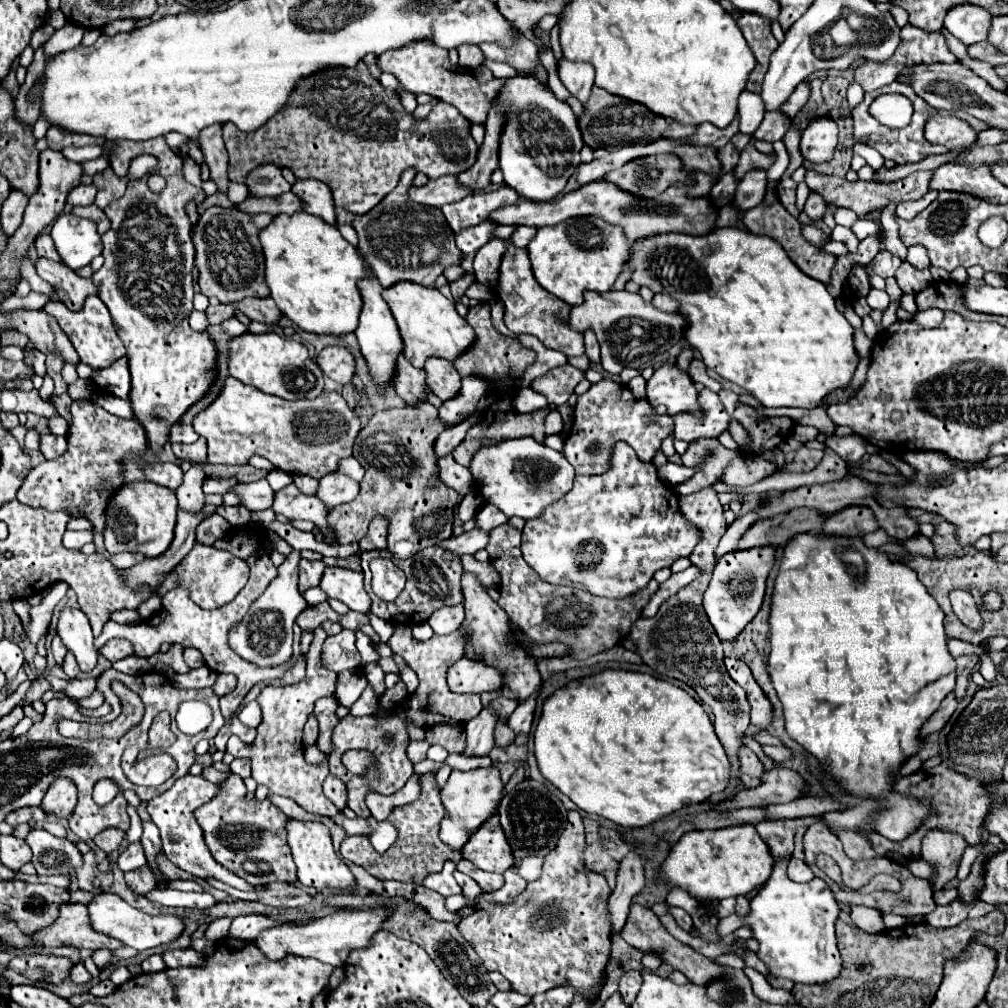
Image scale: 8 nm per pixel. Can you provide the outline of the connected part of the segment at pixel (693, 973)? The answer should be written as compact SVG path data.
M632 904L630 914L628 914L628 920L626 920L626 926L622 928L622 938L624 938L630 946L634 946L634 948L638 948L638 950L642 950L642 952L650 952L650 954L660 956L662 962L670 964L674 970L680 970L680 972L682 972L690 982L694 982L694 984L706 984L706 980L712 980L712 976L718 976L718 968L720 968L718 964L714 964L714 962L708 960L706 956L694 952L690 946L678 942L678 940L662 926L662 922L660 922L658 916L656 916L650 908L644 908L644 906L640 906L640 904Z

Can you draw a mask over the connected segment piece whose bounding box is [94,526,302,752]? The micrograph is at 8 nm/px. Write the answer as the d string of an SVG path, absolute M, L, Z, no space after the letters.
M248 526L246 530L240 530L240 532L234 532L232 536L224 538L224 540L216 540L214 544L218 544L218 548L230 548L230 552L234 552L234 556L246 560L250 554L256 554L256 564L250 568L250 580L248 580L248 588L242 588L242 592L228 604L224 604L222 608L216 608L216 610L204 610L200 608L198 604L190 602L190 598L186 596L186 592L178 590L178 592L168 592L164 598L162 598L162 608L160 608L160 614L154 614L152 618L148 618L146 622L138 622L138 624L118 624L114 620L108 620L104 624L104 630L102 634L94 640L94 646L100 650L108 640L112 638L126 638L132 642L134 646L134 652L136 656L150 656L154 654L156 650L160 650L160 647L165 642L168 644L182 644L182 646L192 646L196 650L202 652L204 656L204 662L210 670L216 670L220 674L234 674L238 678L238 686L234 692L226 694L220 698L220 710L222 710L222 716L226 718L226 724L222 726L222 730L218 732L218 736L214 738L214 744L216 744L216 750L218 752L226 752L226 742L232 734L236 734L242 742L250 744L256 736L256 730L250 730L246 726L242 726L238 720L228 720L230 714L238 708L238 704L242 702L242 698L248 694L248 690L258 684L258 682L266 682L266 680L274 680L274 678L280 678L284 676L286 670L290 670L294 666L294 662L297 661L301 655L300 641L302 630L297 625L293 626L294 639L293 639L293 655L290 661L288 661L282 668L258 668L246 660L242 660L236 652L230 650L228 646L228 630L232 624L236 624L238 620L242 620L242 616L248 612L248 606L252 604L252 600L262 594L266 590L266 586L270 584L270 580L276 576L276 566L272 564L270 560L270 550L264 548L264 542L258 542L262 540L262 534L256 534L256 532L262 532L260 528L256 526Z

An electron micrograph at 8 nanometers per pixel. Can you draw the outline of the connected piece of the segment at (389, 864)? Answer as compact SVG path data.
M424 774L420 798L412 804L394 808L390 812L390 816L386 818L398 830L398 838L392 848L388 848L384 854L380 854L372 848L370 838L366 834L360 834L360 836L346 836L342 840L340 854L342 854L342 858L362 866L366 872L370 872L372 876L376 876L380 880L398 880L398 882L420 884L424 880L424 876L428 876L430 872L440 872L444 860L458 862L462 858L460 850L446 848L438 838L438 824L442 818L444 818L444 808L440 802L440 792L434 782L434 774Z

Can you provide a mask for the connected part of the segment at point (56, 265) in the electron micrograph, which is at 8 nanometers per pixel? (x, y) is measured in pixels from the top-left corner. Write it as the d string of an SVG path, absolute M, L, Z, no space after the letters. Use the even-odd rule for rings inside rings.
M38 258L36 260L36 272L42 280L50 282L56 288L60 300L66 306L70 306L72 310L82 308L84 298L88 294L96 294L94 282L90 278L78 276L74 270L70 270L62 262L54 262L54 260L48 260L48 258Z

